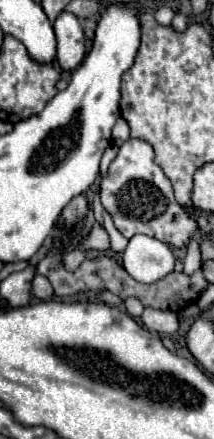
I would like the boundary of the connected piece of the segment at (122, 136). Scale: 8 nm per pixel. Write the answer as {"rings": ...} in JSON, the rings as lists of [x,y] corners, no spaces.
{"rings":[[[119,118],[117,122],[115,122],[115,126],[113,126],[113,142],[117,144],[117,146],[121,146],[121,144],[125,144],[129,140],[129,126],[127,126],[127,122],[123,120],[123,118]]]}

